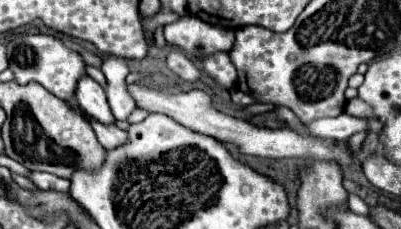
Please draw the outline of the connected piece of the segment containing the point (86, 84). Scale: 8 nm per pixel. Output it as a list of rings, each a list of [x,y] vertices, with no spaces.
[[[82,76],[82,80],[78,80],[78,88],[74,94],[76,94],[78,106],[86,114],[100,120],[102,124],[114,124],[116,122],[108,104],[106,104],[104,88],[96,80],[92,80],[90,76]]]

